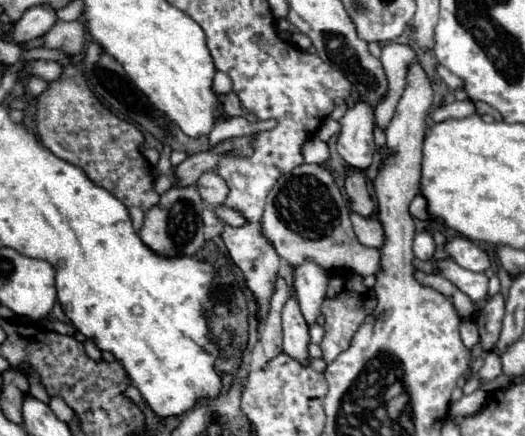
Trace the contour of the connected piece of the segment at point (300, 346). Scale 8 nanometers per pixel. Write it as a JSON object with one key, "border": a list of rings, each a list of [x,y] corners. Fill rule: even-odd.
{"border":[[[286,266],[282,272],[282,278],[286,280],[290,288],[290,296],[282,308],[282,338],[284,338],[284,352],[292,358],[298,358],[298,362],[308,364],[308,352],[306,346],[310,342],[308,326],[302,318],[302,312],[298,308],[298,300],[294,298],[294,266]]]}

